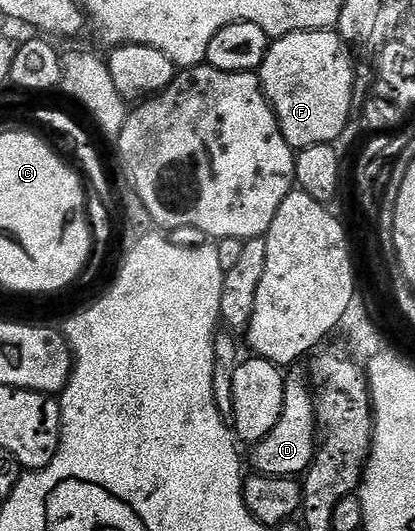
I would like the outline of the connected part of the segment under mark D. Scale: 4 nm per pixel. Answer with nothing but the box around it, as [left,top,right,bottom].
[252,369,319,477]

